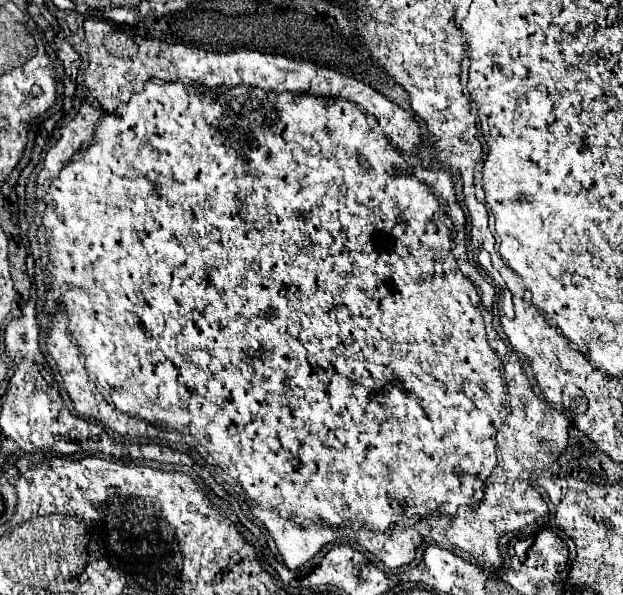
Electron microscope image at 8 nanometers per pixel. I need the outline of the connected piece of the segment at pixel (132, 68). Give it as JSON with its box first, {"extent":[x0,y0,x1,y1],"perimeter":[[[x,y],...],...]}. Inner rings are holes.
{"extent":[42,19,588,575],"perimeter":[[[86,19],[86,21],[84,21],[84,33],[86,33],[86,39],[88,39],[88,67],[86,67],[86,71],[84,71],[84,103],[82,103],[82,105],[81,105],[81,107],[80,107],[80,110],[79,110],[79,111],[78,111],[78,115],[76,115],[76,117],[74,117],[74,119],[73,119],[73,120],[72,120],[72,121],[71,121],[71,122],[70,122],[70,123],[69,123],[69,124],[68,124],[68,125],[66,125],[66,126],[64,126],[64,127],[62,127],[62,128],[61,128],[61,135],[60,135],[60,139],[58,139],[58,157],[60,157],[60,161],[62,161],[62,163],[66,163],[66,161],[68,161],[68,159],[70,159],[70,157],[74,157],[74,159],[78,159],[78,157],[82,157],[82,159],[78,159],[78,161],[70,161],[70,163],[68,163],[68,165],[66,165],[66,167],[64,167],[64,169],[62,169],[62,171],[60,171],[60,173],[58,173],[58,175],[56,175],[56,177],[54,177],[54,179],[52,179],[52,183],[50,183],[50,189],[48,189],[48,195],[50,195],[50,197],[52,197],[52,205],[50,205],[50,203],[48,203],[48,205],[46,205],[46,211],[44,211],[44,215],[42,215],[42,223],[44,223],[44,227],[46,227],[46,239],[48,239],[48,243],[46,243],[46,247],[48,247],[48,273],[50,273],[50,275],[52,275],[52,277],[54,277],[54,281],[56,281],[56,285],[58,285],[58,289],[60,289],[60,297],[58,297],[58,305],[60,305],[60,307],[62,307],[62,309],[64,309],[64,311],[66,311],[66,315],[68,315],[68,333],[70,333],[70,335],[72,335],[72,337],[74,337],[74,341],[76,341],[76,345],[78,345],[78,347],[80,347],[80,355],[82,355],[82,357],[84,357],[84,365],[86,365],[86,369],[84,369],[84,367],[82,367],[82,357],[78,357],[78,347],[76,347],[76,345],[74,345],[74,341],[70,341],[70,337],[68,337],[68,333],[62,333],[62,337],[48,337],[48,339],[46,339],[46,351],[48,351],[48,353],[50,353],[50,355],[52,355],[52,357],[54,357],[54,361],[56,361],[56,365],[58,365],[58,369],[60,369],[60,375],[62,375],[62,381],[64,381],[64,385],[66,385],[66,387],[68,387],[68,389],[70,389],[70,397],[72,397],[72,399],[74,399],[74,405],[76,405],[76,407],[78,407],[78,415],[80,415],[80,417],[84,417],[84,421],[94,421],[94,423],[101,423],[101,426],[100,426],[100,429],[101,429],[101,430],[104,430],[104,431],[105,431],[105,428],[108,428],[108,429],[111,429],[111,430],[112,430],[112,431],[116,431],[116,433],[118,433],[118,435],[128,435],[128,437],[142,437],[142,439],[152,439],[152,441],[158,441],[158,443],[164,443],[164,445],[168,445],[168,447],[172,447],[172,449],[168,449],[168,447],[160,447],[160,445],[132,445],[132,447],[130,447],[130,457],[132,457],[132,459],[148,459],[148,461],[158,461],[158,463],[174,463],[174,465],[194,465],[194,463],[192,463],[192,459],[190,459],[190,457],[188,457],[188,455],[184,455],[184,453],[178,453],[178,451],[174,451],[174,449],[186,449],[186,447],[188,447],[188,451],[190,451],[190,449],[192,449],[192,448],[194,448],[194,449],[195,449],[195,450],[196,450],[196,451],[197,451],[197,452],[198,452],[198,453],[199,453],[199,454],[200,454],[200,456],[201,456],[201,457],[202,457],[202,458],[203,458],[203,459],[204,459],[204,461],[205,461],[205,462],[206,462],[206,463],[207,463],[207,464],[208,464],[208,465],[210,465],[210,466],[213,466],[213,467],[214,467],[214,468],[215,468],[215,471],[214,471],[214,479],[216,479],[216,483],[218,483],[218,485],[220,485],[220,487],[222,487],[222,489],[224,489],[224,491],[226,491],[226,493],[228,493],[228,495],[230,495],[230,497],[232,497],[232,499],[236,499],[236,501],[238,501],[238,503],[240,503],[240,505],[242,505],[242,503],[244,503],[244,505],[246,505],[246,507],[248,507],[248,511],[250,511],[250,515],[252,515],[252,519],[256,519],[256,521],[260,521],[260,523],[262,523],[262,525],[264,525],[264,527],[266,527],[266,531],[268,531],[268,535],[270,535],[270,537],[272,537],[272,539],[274,539],[274,543],[276,543],[276,549],[278,549],[278,553],[280,553],[280,555],[282,555],[282,559],[284,559],[284,565],[286,565],[286,567],[288,567],[288,569],[298,569],[298,567],[300,567],[300,565],[304,565],[304,563],[306,563],[306,561],[310,561],[310,559],[312,559],[312,557],[314,557],[314,555],[316,555],[316,553],[318,553],[318,551],[320,551],[320,549],[322,549],[322,547],[324,547],[324,545],[358,545],[358,547],[364,547],[364,549],[366,549],[366,551],[370,551],[370,553],[372,553],[372,555],[374,555],[374,557],[376,557],[376,559],[378,559],[378,561],[380,561],[380,563],[384,563],[384,565],[386,565],[386,567],[388,567],[388,569],[398,569],[398,567],[402,567],[402,565],[408,565],[408,563],[412,563],[412,559],[414,559],[414,557],[416,557],[416,549],[418,549],[418,547],[420,547],[420,545],[422,545],[422,543],[426,543],[426,541],[428,541],[428,543],[430,543],[430,545],[438,545],[438,547],[444,547],[444,549],[448,549],[448,550],[450,550],[450,551],[452,551],[452,552],[453,552],[453,553],[454,553],[454,554],[456,554],[456,555],[458,555],[458,556],[459,556],[459,557],[461,557],[461,558],[463,558],[463,559],[465,559],[465,560],[466,560],[466,561],[469,561],[469,562],[471,562],[471,563],[472,563],[472,564],[473,564],[473,565],[476,565],[476,566],[479,566],[479,567],[482,567],[482,569],[486,569],[486,573],[488,573],[488,571],[492,571],[492,573],[494,573],[494,575],[495,575],[495,572],[496,572],[496,571],[497,571],[497,569],[499,569],[499,568],[500,568],[500,567],[502,567],[502,565],[503,565],[503,557],[502,557],[502,555],[500,555],[500,551],[498,551],[498,539],[500,539],[500,537],[502,537],[502,535],[506,535],[506,533],[510,533],[510,531],[518,531],[518,529],[524,529],[524,527],[526,527],[526,525],[528,525],[528,523],[532,523],[532,521],[536,521],[536,519],[538,519],[538,517],[542,517],[542,515],[546,515],[546,513],[548,513],[548,505],[546,505],[546,503],[544,503],[544,499],[542,499],[542,495],[540,495],[540,493],[538,493],[538,491],[536,491],[536,487],[532,487],[532,475],[534,475],[534,473],[536,473],[536,471],[538,471],[538,469],[550,469],[550,467],[552,467],[552,465],[554,465],[554,463],[556,463],[556,461],[558,461],[558,457],[560,457],[560,455],[564,455],[564,451],[566,451],[566,448],[567,448],[567,441],[568,441],[568,419],[566,419],[566,416],[565,416],[565,414],[564,414],[564,413],[565,413],[565,412],[561,412],[561,406],[562,406],[562,407],[563,407],[563,408],[564,408],[564,410],[568,410],[568,411],[572,411],[572,413],[573,413],[573,418],[574,418],[574,417],[576,417],[576,415],[584,415],[584,413],[586,413],[586,409],[588,409],[588,399],[586,399],[586,397],[584,397],[584,391],[582,391],[582,389],[580,389],[580,387],[576,387],[576,385],[574,385],[574,383],[570,383],[570,385],[566,385],[566,387],[564,387],[564,391],[562,391],[562,403],[558,403],[558,405],[552,405],[552,403],[546,403],[546,397],[544,397],[544,395],[542,395],[542,389],[540,389],[540,387],[538,387],[538,383],[536,383],[536,377],[534,377],[534,371],[532,371],[532,367],[530,367],[530,361],[528,361],[528,357],[524,357],[524,355],[522,355],[522,353],[520,353],[520,352],[519,352],[519,351],[514,351],[514,349],[512,349],[512,346],[511,346],[511,345],[510,345],[510,342],[509,342],[509,339],[508,339],[508,337],[507,337],[507,336],[506,336],[506,334],[505,334],[505,333],[504,333],[504,331],[503,331],[503,330],[502,330],[502,327],[501,327],[501,325],[500,325],[500,323],[499,323],[499,322],[498,322],[498,321],[499,321],[499,319],[495,319],[495,320],[494,320],[494,322],[493,322],[493,318],[494,318],[494,314],[493,314],[493,313],[491,313],[491,312],[492,312],[492,311],[491,311],[491,308],[492,308],[492,307],[488,307],[488,309],[490,309],[490,311],[488,311],[488,313],[480,313],[480,298],[481,298],[481,304],[482,304],[482,306],[483,306],[483,307],[484,307],[484,303],[482,303],[482,297],[490,297],[490,289],[494,289],[494,287],[492,287],[492,285],[490,285],[490,283],[486,283],[486,281],[484,281],[484,279],[480,279],[480,273],[478,273],[478,269],[474,269],[474,267],[472,267],[472,265],[470,265],[470,263],[466,263],[466,261],[464,261],[464,263],[460,263],[460,269],[462,269],[462,271],[464,271],[464,275],[466,275],[466,277],[468,277],[468,279],[470,279],[470,281],[472,281],[472,283],[474,283],[474,285],[476,285],[476,287],[477,287],[477,288],[478,288],[478,293],[480,293],[480,297],[476,297],[476,287],[475,287],[475,286],[474,286],[474,285],[472,285],[472,283],[470,283],[470,281],[468,281],[468,279],[466,279],[466,277],[464,277],[464,275],[462,275],[462,271],[460,271],[460,269],[458,269],[458,263],[456,263],[456,259],[454,259],[454,255],[452,255],[452,251],[450,251],[450,247],[452,247],[452,243],[450,243],[450,235],[452,235],[452,233],[450,233],[450,229],[448,229],[448,227],[446,227],[446,225],[444,225],[444,223],[442,223],[442,221],[440,221],[440,213],[438,213],[438,211],[440,211],[440,207],[438,207],[438,197],[440,197],[440,199],[439,199],[439,203],[440,203],[440,205],[441,205],[441,206],[442,206],[442,207],[443,207],[443,211],[444,211],[444,213],[445,213],[445,215],[447,215],[447,216],[448,216],[448,217],[450,217],[450,221],[452,221],[452,225],[454,225],[454,229],[456,229],[456,231],[454,231],[454,239],[456,239],[456,241],[454,241],[454,245],[466,245],[466,243],[464,243],[464,239],[466,239],[466,217],[464,217],[464,213],[462,213],[462,209],[460,209],[460,205],[458,205],[458,201],[456,201],[456,195],[454,195],[454,183],[452,183],[452,177],[450,177],[450,175],[448,175],[448,173],[446,173],[446,171],[442,171],[442,169],[440,169],[440,171],[424,171],[424,168],[423,168],[423,167],[422,167],[422,165],[421,165],[421,160],[420,160],[420,158],[419,158],[419,157],[418,157],[418,155],[417,155],[417,154],[416,154],[416,151],[415,151],[415,150],[416,150],[416,147],[418,147],[418,143],[420,143],[420,127],[418,127],[418,123],[416,123],[416,121],[414,121],[414,119],[412,119],[412,115],[410,115],[410,113],[406,113],[406,111],[404,111],[404,109],[400,109],[400,107],[398,107],[398,105],[396,105],[396,103],[392,103],[392,101],[390,101],[390,99],[386,99],[386,101],[382,101],[382,95],[380,95],[380,97],[374,97],[374,93],[370,93],[370,86],[369,86],[369,85],[366,85],[366,84],[365,84],[365,83],[363,83],[363,82],[362,82],[362,81],[359,81],[359,80],[356,80],[356,79],[354,79],[354,78],[352,78],[352,77],[346,77],[346,75],[342,75],[342,73],[338,73],[338,71],[334,71],[334,69],[326,69],[326,67],[318,67],[318,65],[314,65],[314,63],[308,63],[308,61],[296,61],[296,59],[288,59],[288,57],[284,57],[284,55],[270,55],[270,53],[260,53],[260,51],[250,51],[250,49],[238,49],[238,51],[231,51],[231,52],[227,52],[227,53],[220,53],[220,52],[217,52],[217,53],[215,53],[215,52],[210,52],[210,51],[204,51],[204,49],[198,49],[198,47],[188,47],[188,45],[182,45],[182,43],[174,43],[174,45],[170,45],[170,43],[162,43],[162,41],[158,41],[158,39],[142,39],[142,37],[140,37],[140,35],[130,35],[130,33],[126,33],[126,31],[122,31],[122,27],[118,27],[118,25],[114,25],[114,23],[108,23],[108,21],[94,21],[94,19]],[[346,85],[350,85],[350,89],[352,89],[352,87],[354,87],[354,89],[356,89],[356,97],[358,97],[358,101],[362,101],[362,105],[366,105],[366,109],[370,109],[370,113],[378,113],[378,119],[380,119],[380,117],[382,117],[382,121],[386,121],[386,129],[390,129],[390,133],[384,133],[384,131],[380,131],[380,127],[378,127],[378,121],[376,121],[376,119],[374,119],[374,117],[370,117],[370,115],[368,115],[368,113],[366,113],[366,111],[363,111],[363,112],[364,112],[364,113],[365,113],[365,114],[366,114],[366,115],[364,115],[364,113],[362,113],[362,109],[360,109],[360,107],[356,107],[356,106],[358,106],[358,105],[350,105],[350,101],[342,101],[342,99],[338,99],[338,105],[342,105],[342,109],[328,109],[328,101],[330,101],[330,97],[332,97],[332,91],[334,91],[334,87],[336,87],[336,89],[340,89],[340,91],[342,91],[342,89],[346,89]],[[388,140],[389,140],[389,141],[390,141],[390,143],[391,143],[391,144],[392,144],[392,145],[393,145],[393,146],[394,146],[394,147],[398,147],[398,149],[400,149],[400,151],[401,151],[401,153],[402,153],[402,155],[403,155],[403,157],[404,157],[404,159],[407,159],[407,160],[410,160],[410,159],[412,159],[412,164],[413,164],[413,165],[416,165],[416,167],[414,167],[414,169],[415,169],[415,168],[420,168],[420,170],[421,170],[421,171],[420,171],[420,179],[422,179],[422,181],[426,181],[426,185],[428,185],[428,187],[426,187],[426,185],[424,185],[424,183],[422,183],[422,181],[418,181],[418,179],[416,179],[416,177],[414,177],[414,173],[412,173],[412,169],[410,169],[410,167],[408,167],[408,165],[406,165],[406,161],[404,161],[404,159],[402,159],[402,155],[400,155],[400,153],[396,153],[396,151],[394,151],[394,147],[392,147],[392,145],[390,145],[390,143],[388,143]],[[496,345],[506,345],[506,349],[504,349],[504,353],[496,353]]]}

